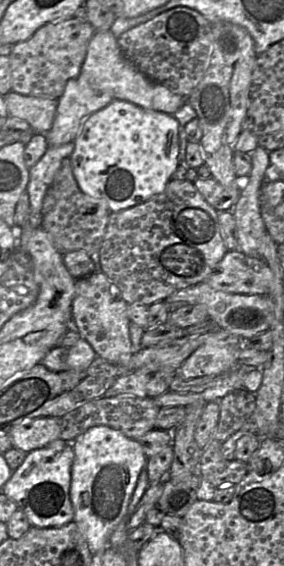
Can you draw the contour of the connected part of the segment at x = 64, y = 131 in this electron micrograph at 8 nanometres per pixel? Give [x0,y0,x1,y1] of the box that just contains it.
[46,31,187,146]

